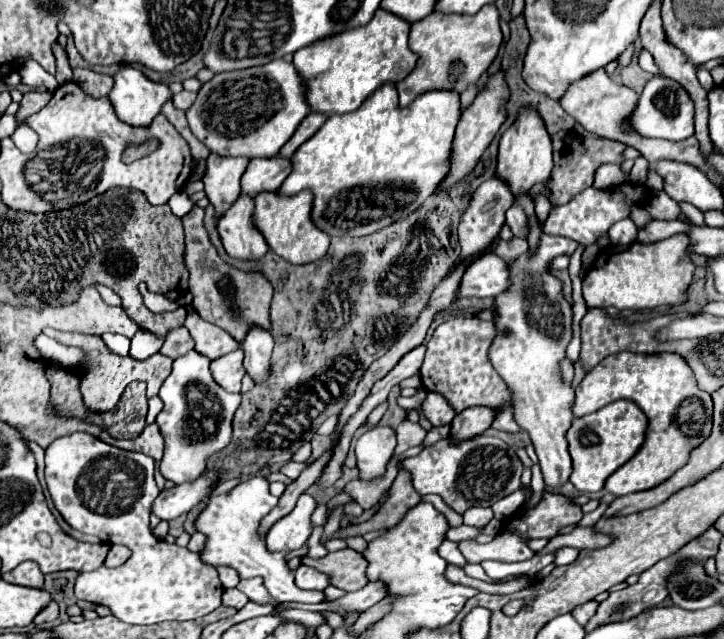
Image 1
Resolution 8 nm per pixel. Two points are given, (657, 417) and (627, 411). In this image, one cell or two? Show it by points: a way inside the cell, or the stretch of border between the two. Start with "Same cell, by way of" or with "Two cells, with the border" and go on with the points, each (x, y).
Two cells, with the border (575, 417), (593, 414), (616, 400), (628, 399), (636, 402), (648, 419), (644, 443), (626, 464), (618, 468), (606, 480), (605, 488)

